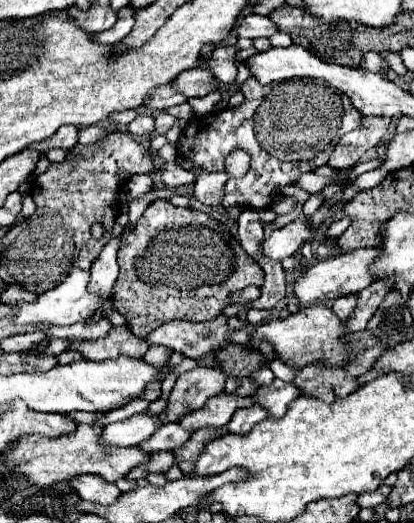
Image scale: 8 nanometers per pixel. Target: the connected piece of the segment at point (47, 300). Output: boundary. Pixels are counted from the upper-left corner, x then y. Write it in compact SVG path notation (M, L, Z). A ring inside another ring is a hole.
M72 268L66 276L66 280L56 286L50 292L44 292L38 296L36 302L32 304L16 304L18 306L18 314L16 314L16 324L38 324L38 322L48 322L48 324L56 324L56 326L68 326L68 324L76 324L80 320L86 320L98 306L100 306L100 296L88 290L88 282L90 282L90 270L80 270L80 268Z

